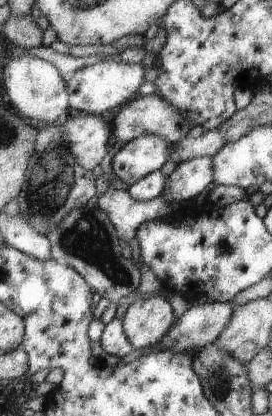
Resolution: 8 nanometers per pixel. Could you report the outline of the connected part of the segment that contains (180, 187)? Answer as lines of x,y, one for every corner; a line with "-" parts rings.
211,156
193,158
180,163
167,178
167,191
163,195
168,202
173,204
187,201
188,208
194,199
202,197
207,192
207,187
214,181
214,167

